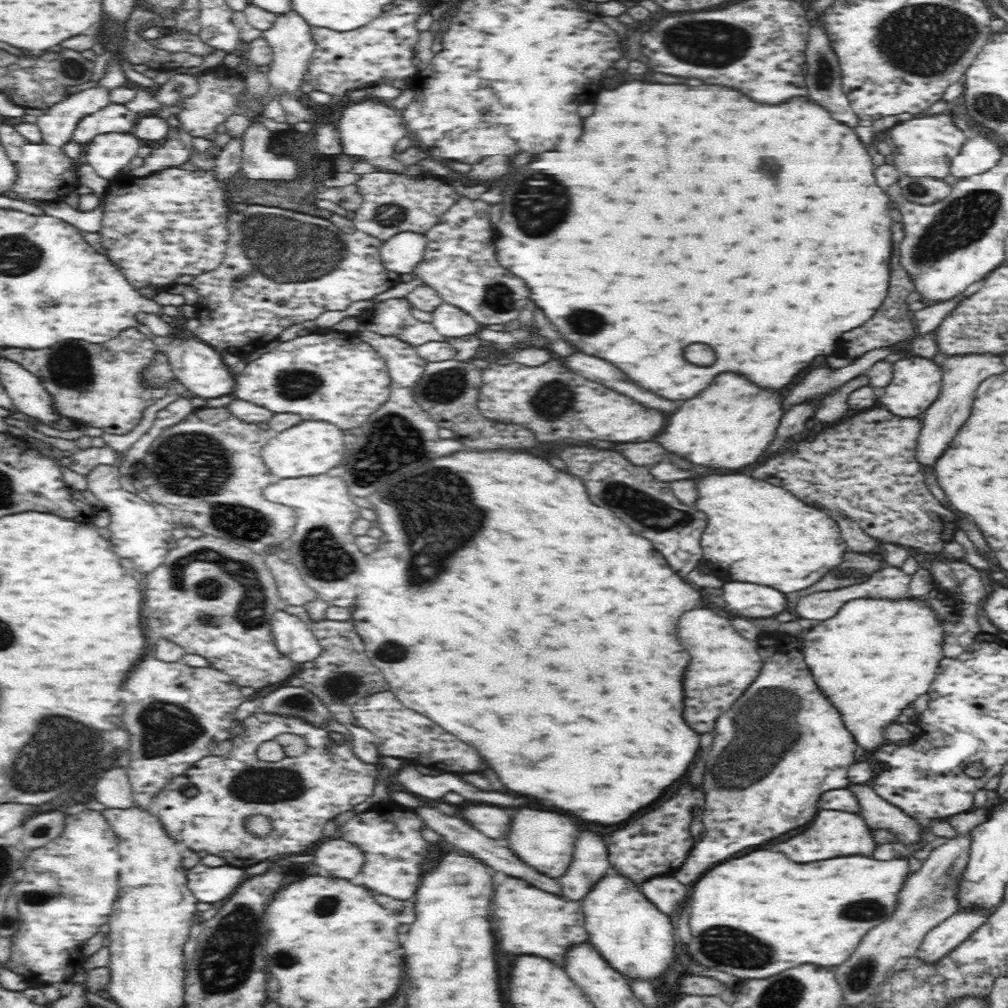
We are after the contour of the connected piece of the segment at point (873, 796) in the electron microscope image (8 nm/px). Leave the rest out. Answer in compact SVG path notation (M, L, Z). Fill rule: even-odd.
M850 784L848 788L858 798L860 814L864 814L862 818L868 822L870 828L890 828L898 836L897 842L902 844L916 844L925 838L932 838L922 830L916 819L882 800L870 786Z

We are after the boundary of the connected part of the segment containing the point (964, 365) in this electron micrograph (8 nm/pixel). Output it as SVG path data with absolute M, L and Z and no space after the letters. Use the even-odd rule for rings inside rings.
M989 353L960 354L948 356L943 362L942 392L938 399L924 412L924 426L921 427L920 436L916 445L917 463L923 468L932 467L942 457L942 450L950 446L954 434L962 428L968 420L972 402L976 398L978 387L988 377L1006 371L1002 356L990 356Z

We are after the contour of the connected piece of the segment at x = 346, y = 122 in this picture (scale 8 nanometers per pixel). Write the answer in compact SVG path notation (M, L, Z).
M364 98L358 104L348 106L338 122L338 136L341 140L343 153L358 161L366 161L378 168L390 168L394 172L400 172L403 166L398 166L394 160L396 152L394 146L400 138L407 136L407 129L402 111L393 107L391 103L384 102L379 98Z

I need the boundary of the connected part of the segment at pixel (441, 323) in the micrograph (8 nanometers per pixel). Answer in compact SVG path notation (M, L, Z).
M442 302L440 306L436 306L431 313L431 323L443 337L460 338L460 336L466 336L466 334L476 334L482 328L482 325L468 313L447 302Z

